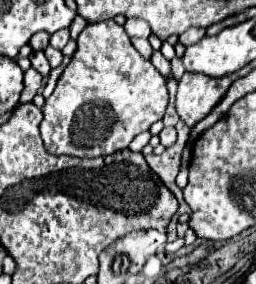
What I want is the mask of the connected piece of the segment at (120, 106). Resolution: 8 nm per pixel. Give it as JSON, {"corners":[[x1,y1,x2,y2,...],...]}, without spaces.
{"corners":[[104,20,98,24,88,24,80,32,78,48,72,60,60,74,52,96,46,98,46,104,42,108,44,118,40,124,40,134,44,140,44,148,54,156,66,154,78,158,96,158,128,148,128,144,140,132,146,132,150,124,162,120,166,106,168,90,162,74,152,66,152,62,144,60,138,54,122,26,118,26,114,20]]}

